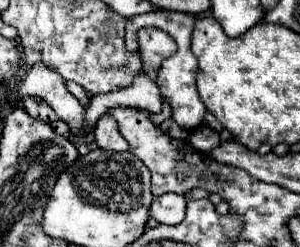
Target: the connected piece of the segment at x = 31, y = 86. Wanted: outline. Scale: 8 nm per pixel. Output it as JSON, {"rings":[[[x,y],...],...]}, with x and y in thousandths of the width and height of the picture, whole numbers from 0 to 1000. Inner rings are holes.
{"rings":[[[150,255],[110,263],[63,344],[57,401],[83,385],[137,393],[143,409],[157,409],[170,441],[190,457],[190,474],[210,482],[250,547],[277,547],[277,433],[257,397],[230,377],[230,360],[217,352],[217,320],[203,320],[190,287],[163,287]]]}

